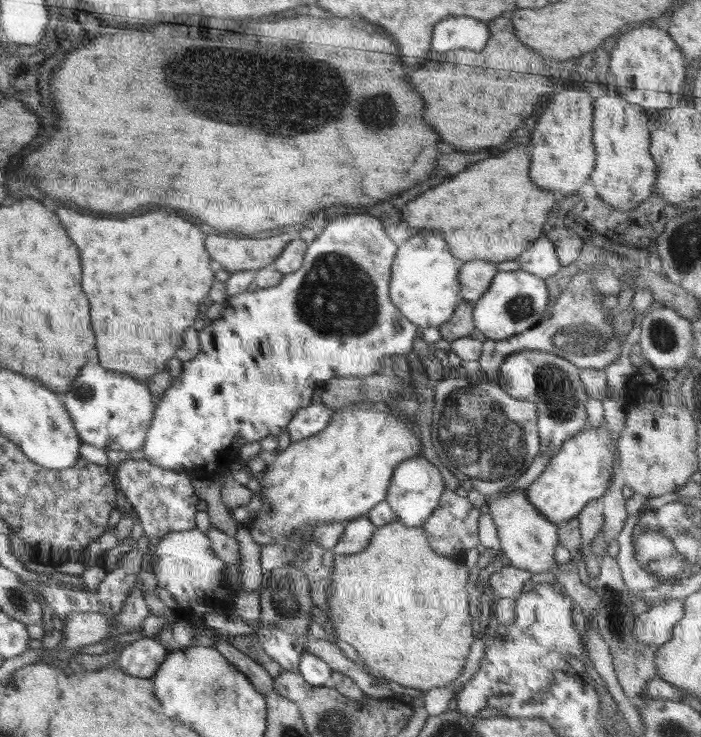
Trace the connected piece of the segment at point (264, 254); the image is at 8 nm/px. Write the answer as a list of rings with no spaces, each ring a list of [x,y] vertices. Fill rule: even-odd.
[[[216,234],[206,238],[206,250],[212,260],[231,273],[257,271],[276,260],[284,247],[297,236],[280,234],[274,238],[238,238],[234,234]]]

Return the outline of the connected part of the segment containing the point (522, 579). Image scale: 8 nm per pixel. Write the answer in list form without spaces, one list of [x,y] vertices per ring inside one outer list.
[[[506,563],[504,567],[489,576],[490,588],[499,599],[517,599],[522,593],[524,583],[530,580],[532,575],[532,572],[520,570]]]

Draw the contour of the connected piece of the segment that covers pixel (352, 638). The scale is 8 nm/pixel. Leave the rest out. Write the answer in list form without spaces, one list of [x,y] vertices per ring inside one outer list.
[[[398,520],[386,526],[378,527],[370,538],[368,547],[360,553],[335,555],[333,569],[330,575],[329,593],[327,598],[327,610],[330,614],[330,621],[334,626],[335,636],[354,646],[357,654],[362,662],[364,662],[370,670],[383,680],[399,689],[406,689],[411,692],[420,694],[436,687],[446,686],[450,681],[458,678],[458,675],[464,670],[464,663],[468,656],[470,644],[472,644],[474,635],[474,624],[470,619],[469,610],[469,592],[466,589],[468,582],[468,567],[466,563],[460,564],[455,558],[446,557],[436,554],[430,549],[426,533],[421,527],[407,528]]]

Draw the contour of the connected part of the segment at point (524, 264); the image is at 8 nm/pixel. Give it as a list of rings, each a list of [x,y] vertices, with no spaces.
[[[544,234],[519,254],[516,260],[520,264],[520,270],[525,270],[544,280],[554,276],[561,267],[554,244]]]

